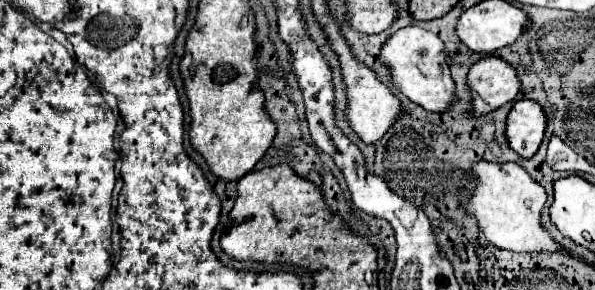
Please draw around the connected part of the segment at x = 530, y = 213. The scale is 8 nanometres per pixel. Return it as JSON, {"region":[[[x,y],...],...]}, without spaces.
{"region":[[[482,159],[472,165],[472,173],[476,175],[476,185],[464,205],[464,211],[476,219],[478,229],[494,247],[506,251],[560,249],[540,225],[540,213],[546,203],[546,191],[528,175],[526,169],[522,169],[518,163],[492,163]]]}

